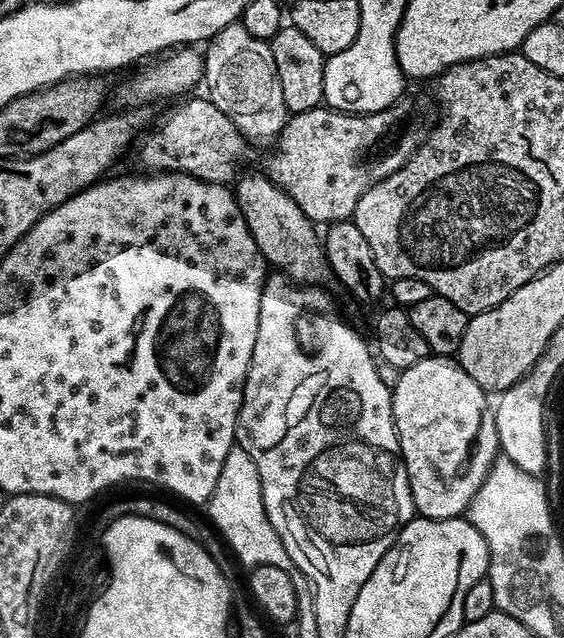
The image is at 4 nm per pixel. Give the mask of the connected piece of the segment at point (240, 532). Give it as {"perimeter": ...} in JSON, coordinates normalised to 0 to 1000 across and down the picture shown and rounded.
{"perimeter":[[[413,697],[411,707],[401,715],[397,732],[387,746],[387,759],[365,798],[376,810],[374,823],[394,839],[410,867],[426,881],[434,881],[434,889],[484,887],[512,897],[525,893],[521,878],[514,878],[514,865],[507,865],[493,834],[486,831],[472,806],[457,734],[426,697]]]}

